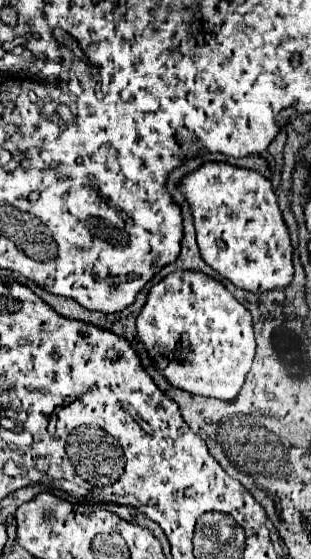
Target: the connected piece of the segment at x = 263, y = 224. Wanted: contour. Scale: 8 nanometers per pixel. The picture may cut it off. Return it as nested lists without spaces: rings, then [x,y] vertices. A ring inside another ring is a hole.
[[[205,162],[197,170],[189,172],[177,184],[181,194],[185,196],[191,214],[193,214],[196,241],[201,250],[201,258],[223,278],[233,282],[237,288],[265,292],[273,288],[283,288],[293,278],[291,264],[291,242],[285,222],[281,218],[281,210],[277,206],[277,196],[271,188],[271,182],[263,178],[255,170],[237,168],[227,162]]]

